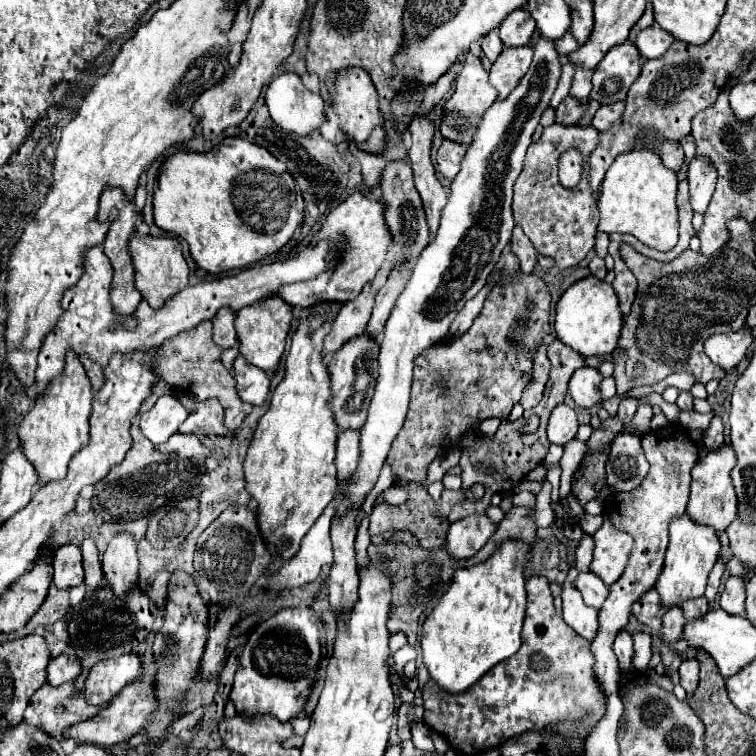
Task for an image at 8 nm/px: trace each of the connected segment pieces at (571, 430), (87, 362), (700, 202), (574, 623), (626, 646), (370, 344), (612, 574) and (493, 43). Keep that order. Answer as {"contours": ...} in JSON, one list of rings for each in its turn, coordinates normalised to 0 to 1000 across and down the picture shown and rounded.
{"contours":[[[[749,534],[735,537],[725,558],[725,582],[730,587],[749,587],[762,577],[762,571],[765,571],[762,545]]],[[[108,471],[106,479],[111,481],[111,489],[114,489],[114,495],[116,495],[119,505],[122,505],[122,516],[130,519],[130,516],[132,516],[132,508],[138,508],[138,492],[135,492],[135,484],[132,484],[132,481],[127,484],[127,479],[122,479],[116,471]]],[[[921,206],[910,222],[910,246],[915,278],[931,283],[944,257],[947,225],[937,217],[937,212],[929,212],[929,206]]],[[[754,749],[749,770],[746,770],[746,783],[743,783],[746,823],[754,831],[759,831],[770,844],[783,847],[788,841],[788,831],[791,831],[791,807],[775,802],[767,783],[757,775],[757,770],[765,759],[762,749]]],[[[823,833],[817,841],[815,841],[815,849],[812,849],[812,865],[820,876],[820,886],[828,889],[828,886],[836,886],[836,878],[833,878],[833,870],[836,870],[836,841]]],[[[471,444],[460,450],[450,463],[434,471],[431,484],[439,497],[439,540],[444,548],[444,561],[450,569],[476,566],[487,553],[487,534],[492,532],[492,513],[497,511],[497,466],[503,466],[503,452],[492,444]]],[[[804,683],[799,685],[799,693],[786,706],[786,741],[780,746],[780,754],[791,759],[804,775],[812,772],[828,746],[831,746],[831,730],[836,730],[836,709],[828,704],[815,704],[810,693],[804,693]]],[[[653,37],[653,42],[646,42],[646,48],[640,48],[640,53],[635,53],[635,61],[638,61],[640,71],[646,74],[646,79],[653,82],[667,63],[664,53],[659,50],[659,37]]]]}

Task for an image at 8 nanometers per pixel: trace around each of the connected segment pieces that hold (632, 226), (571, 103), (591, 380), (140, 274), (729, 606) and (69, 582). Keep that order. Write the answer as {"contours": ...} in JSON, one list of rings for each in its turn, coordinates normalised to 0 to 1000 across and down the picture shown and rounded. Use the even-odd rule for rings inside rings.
{"contours":[[[[836,198],[820,204],[804,222],[794,246],[791,307],[839,310],[854,325],[876,333],[892,328],[897,320],[894,246],[894,228],[884,225],[865,201]]],[[[751,127],[735,143],[735,161],[741,161],[741,164],[765,164],[772,156],[775,146],[778,146],[778,135],[759,132],[759,127]]],[[[772,484],[762,489],[751,508],[751,519],[757,529],[770,540],[783,540],[786,534],[791,534],[794,532],[794,516],[791,516],[794,503],[796,503],[796,495],[788,487]]],[[[183,312],[172,315],[172,336],[180,352],[180,381],[196,397],[201,407],[214,407],[222,394],[249,378],[249,349],[241,339],[241,331],[230,315],[204,315]]],[[[966,762],[958,772],[958,783],[952,788],[952,802],[955,807],[981,815],[984,812],[984,767],[976,762]]],[[[79,722],[69,733],[69,751],[71,751],[71,767],[69,772],[74,778],[95,778],[111,770],[111,751],[108,751],[108,733],[103,722]]]]}

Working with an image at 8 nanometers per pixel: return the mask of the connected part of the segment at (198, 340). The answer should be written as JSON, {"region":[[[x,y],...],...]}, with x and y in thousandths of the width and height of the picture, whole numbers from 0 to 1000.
{"region":[[[272,423],[272,426],[265,426],[254,437],[235,442],[235,450],[222,450],[214,458],[214,463],[209,463],[204,495],[212,503],[220,503],[222,508],[228,508],[230,513],[241,513],[257,521],[262,529],[288,526],[299,545],[296,561],[302,563],[302,569],[312,571],[325,548],[320,545],[320,529],[312,519],[310,497],[296,487],[291,471],[294,471],[294,460],[286,458],[286,452],[280,450],[280,426]]]}

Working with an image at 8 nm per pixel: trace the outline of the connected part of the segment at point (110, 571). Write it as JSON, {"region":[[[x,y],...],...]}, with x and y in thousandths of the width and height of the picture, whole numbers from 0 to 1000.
{"region":[[[156,706],[135,735],[140,770],[153,788],[172,788],[183,772],[180,717],[172,706]]]}

